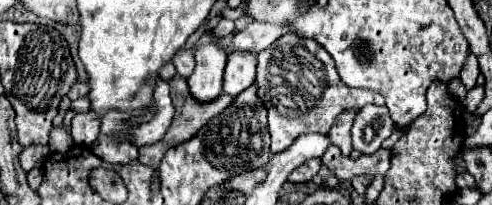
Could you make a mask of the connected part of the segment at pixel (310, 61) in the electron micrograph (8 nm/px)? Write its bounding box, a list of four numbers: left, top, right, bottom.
[256,32,384,150]

